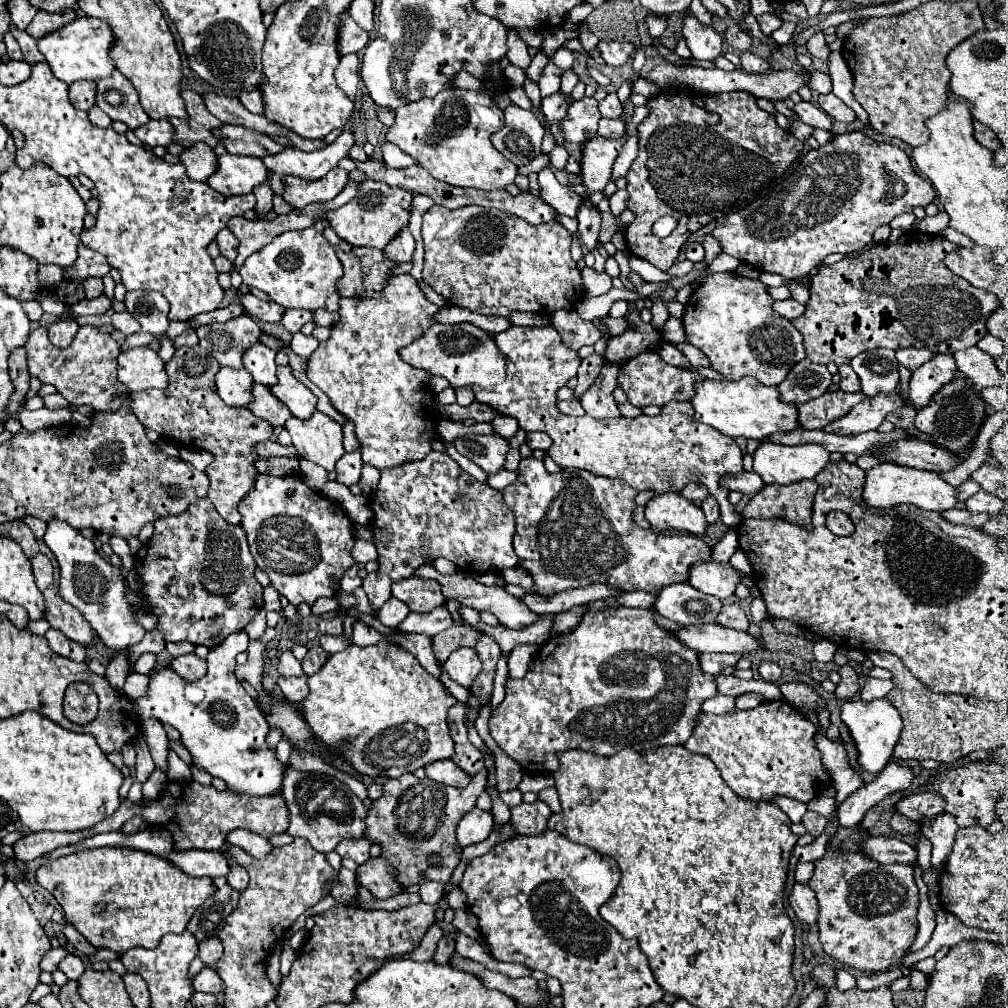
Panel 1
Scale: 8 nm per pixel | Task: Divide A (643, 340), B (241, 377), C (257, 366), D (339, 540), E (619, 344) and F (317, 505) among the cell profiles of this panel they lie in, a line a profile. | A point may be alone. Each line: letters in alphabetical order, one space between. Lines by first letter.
A E
B
C
D F

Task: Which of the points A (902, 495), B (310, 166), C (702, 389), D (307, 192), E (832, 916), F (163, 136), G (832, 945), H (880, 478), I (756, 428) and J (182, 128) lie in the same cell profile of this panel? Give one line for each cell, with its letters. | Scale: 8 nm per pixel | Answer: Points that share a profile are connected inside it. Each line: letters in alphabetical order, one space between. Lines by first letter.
A H
B
C I
D
E G
F
J

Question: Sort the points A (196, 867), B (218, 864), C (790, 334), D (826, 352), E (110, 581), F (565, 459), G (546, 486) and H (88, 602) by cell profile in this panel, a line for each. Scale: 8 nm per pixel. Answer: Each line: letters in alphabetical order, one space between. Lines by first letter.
A B
C
D
E H
F
G

